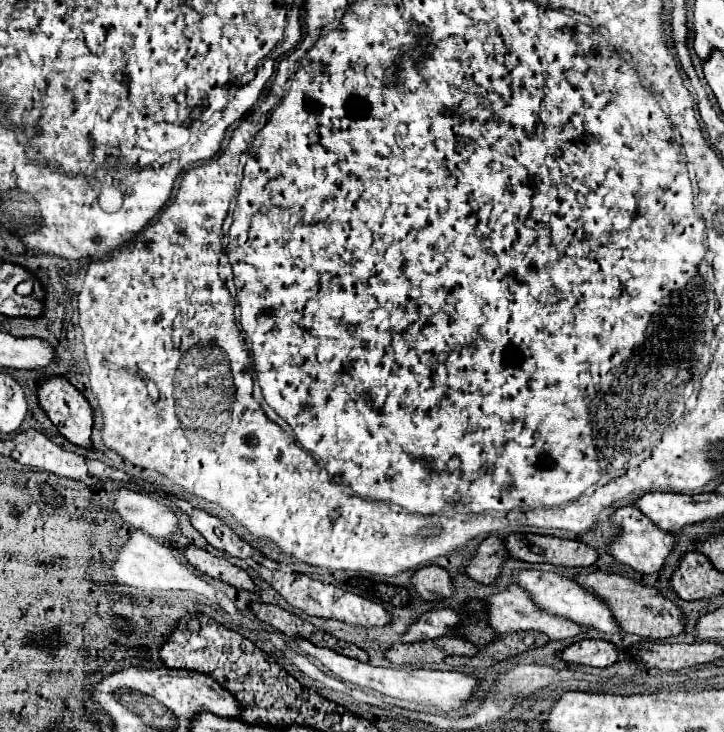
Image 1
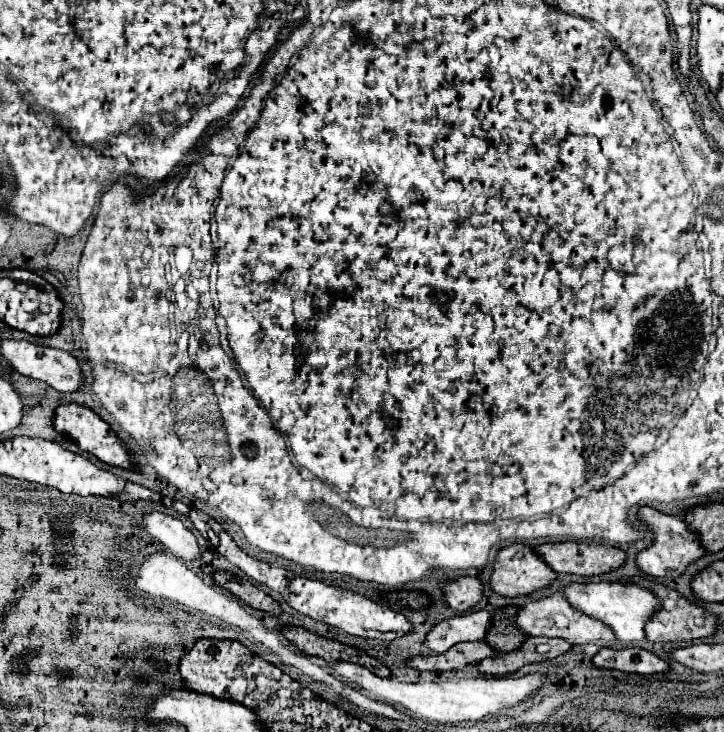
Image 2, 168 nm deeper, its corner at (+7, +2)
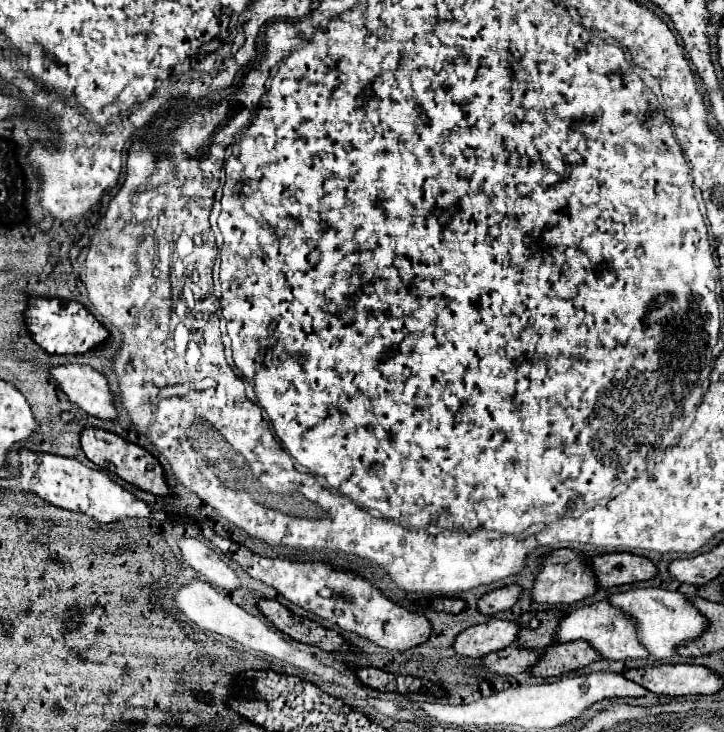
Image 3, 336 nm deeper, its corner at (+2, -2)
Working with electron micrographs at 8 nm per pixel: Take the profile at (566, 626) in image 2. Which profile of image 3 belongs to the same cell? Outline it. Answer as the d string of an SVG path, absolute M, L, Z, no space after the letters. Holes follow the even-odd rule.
M605 601L585 605L585 607L579 607L579 609L573 609L571 613L567 613L557 625L555 639L557 639L557 643L577 641L577 639L587 641L605 659L641 659L641 657L649 657L649 653L645 651L645 647L637 639L633 619L625 617L623 613L613 609Z

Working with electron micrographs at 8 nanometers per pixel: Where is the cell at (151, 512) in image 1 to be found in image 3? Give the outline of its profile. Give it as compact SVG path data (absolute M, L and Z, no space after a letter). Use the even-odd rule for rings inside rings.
M183 535L179 539L179 551L187 565L191 565L199 575L203 575L211 585L221 587L225 591L233 591L239 587L239 579L233 569L203 541L195 537Z

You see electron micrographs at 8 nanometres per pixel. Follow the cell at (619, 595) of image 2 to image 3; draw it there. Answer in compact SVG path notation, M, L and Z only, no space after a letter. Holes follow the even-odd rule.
M633 587L623 593L613 593L607 597L607 603L611 603L611 607L617 607L621 613L631 617L635 621L637 637L649 651L649 655L655 655L657 659L665 661L675 657L677 645L687 643L707 627L707 619L693 607L693 603L687 601L685 595L665 591L659 587Z

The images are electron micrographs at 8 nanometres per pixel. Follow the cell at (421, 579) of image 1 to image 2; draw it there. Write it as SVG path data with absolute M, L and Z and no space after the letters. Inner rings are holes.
M462 577L450 585L444 585L446 603L456 611L468 611L482 599L482 583L476 577Z

